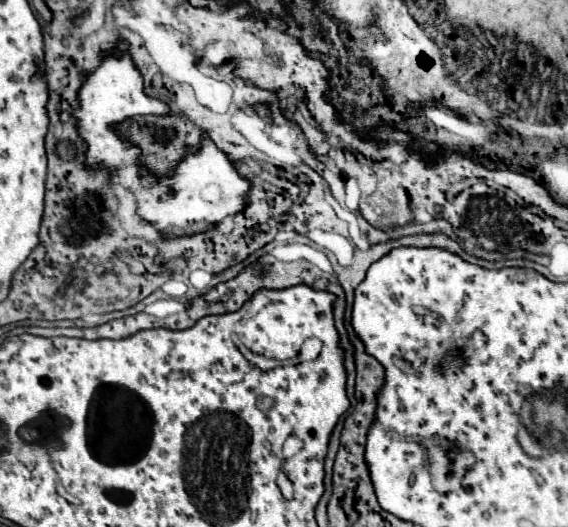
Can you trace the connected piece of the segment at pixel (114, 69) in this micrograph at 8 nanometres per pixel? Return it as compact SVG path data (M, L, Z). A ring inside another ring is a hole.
M117 41L115 49L119 55L105 53L99 67L89 73L77 93L77 109L73 111L77 133L87 145L85 151L85 167L89 169L107 169L109 181L115 185L123 185L127 191L135 195L137 201L137 215L151 223L159 233L163 235L175 235L175 237L187 237L197 235L213 229L223 217L235 217L245 209L245 195L251 189L249 179L241 177L235 161L229 159L227 153L223 153L213 139L203 133L201 143L197 151L189 151L175 167L171 175L153 175L147 167L141 165L141 149L123 139L115 127L123 123L129 117L135 115L169 115L171 109L165 101L149 97L143 87L143 75L135 67L129 45L125 41ZM213 177L213 183L221 185L225 191L225 199L213 205L213 209L205 209L199 201L199 187L209 185L209 179Z

